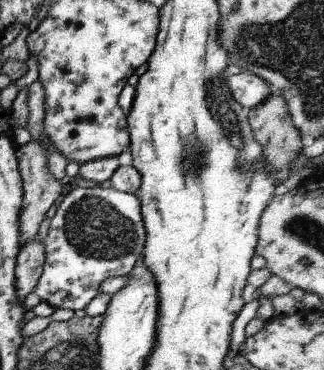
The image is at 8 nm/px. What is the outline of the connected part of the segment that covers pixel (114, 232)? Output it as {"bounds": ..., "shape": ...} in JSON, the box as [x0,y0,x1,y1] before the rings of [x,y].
{"bounds":[33,186,146,310],"shape":[[[101,186],[72,189],[57,207],[49,220],[47,234],[43,241],[45,260],[41,266],[41,276],[37,279],[33,292],[40,301],[54,309],[83,310],[99,292],[105,278],[127,275],[135,266],[135,260],[142,255],[146,232],[140,213],[140,200],[136,194],[119,192]]]}

